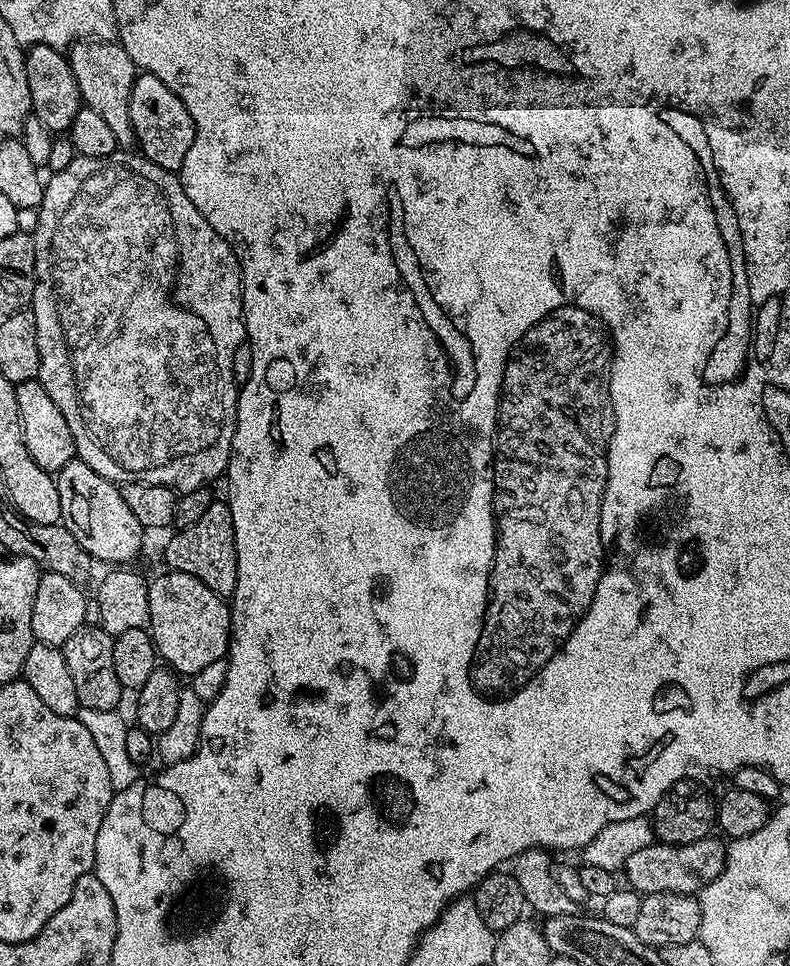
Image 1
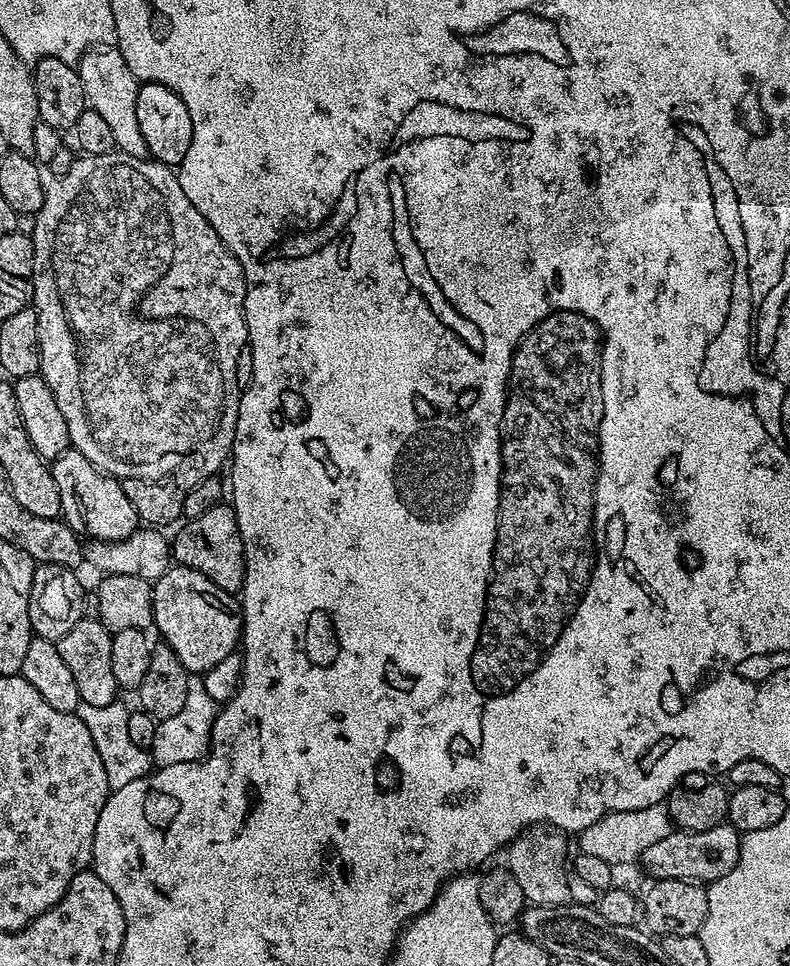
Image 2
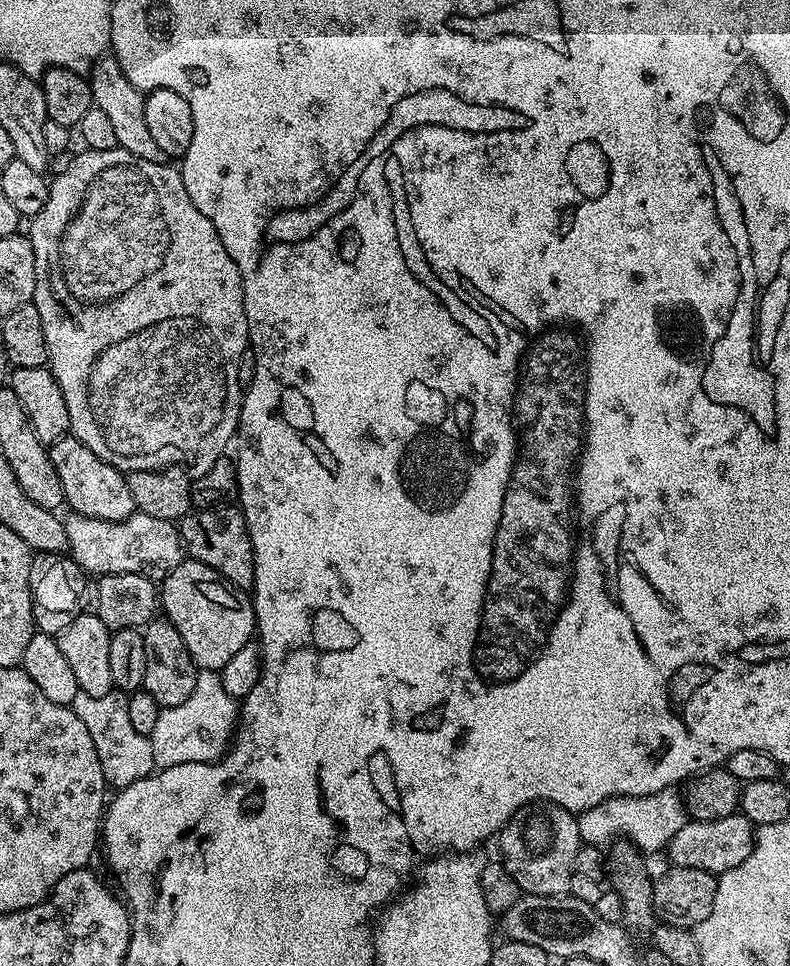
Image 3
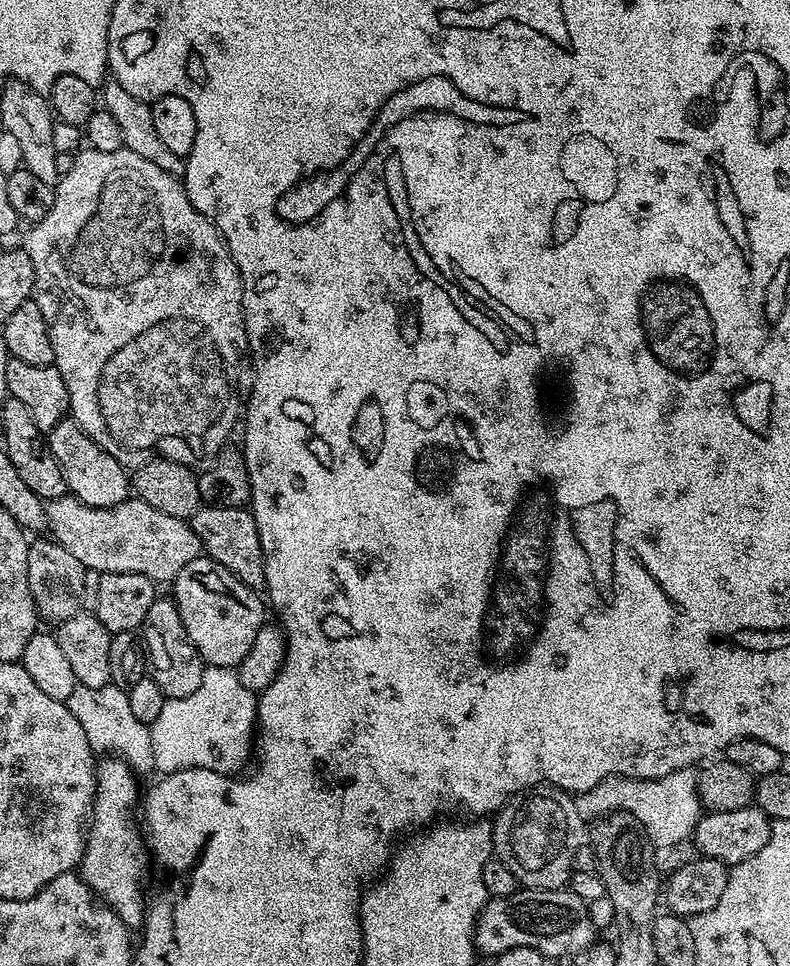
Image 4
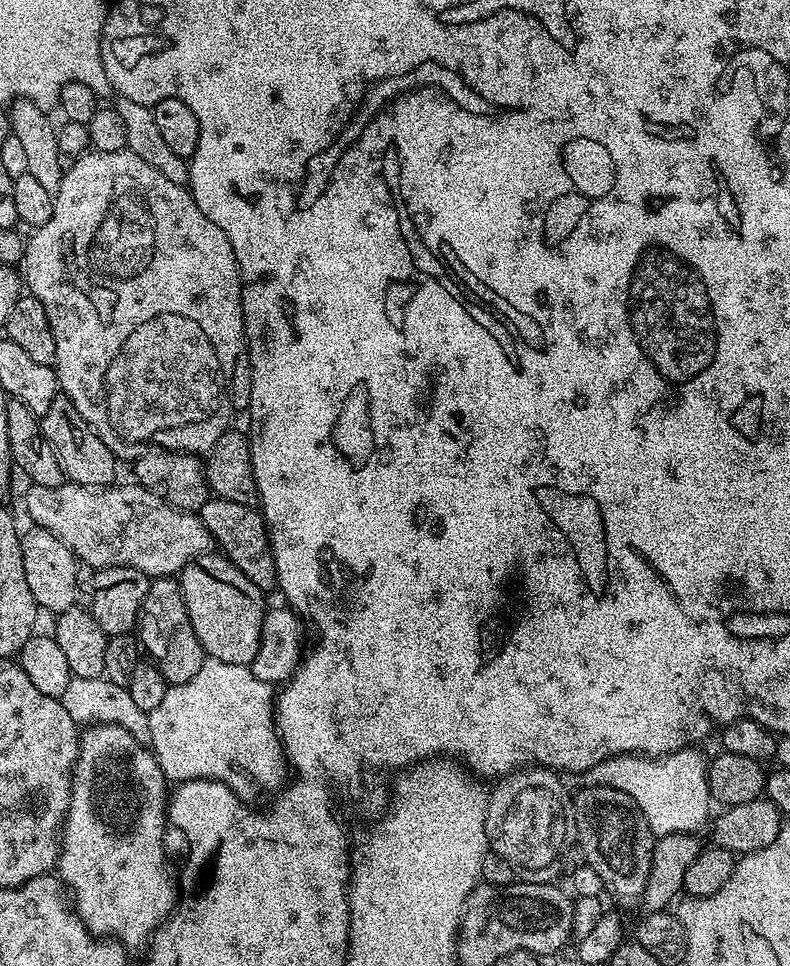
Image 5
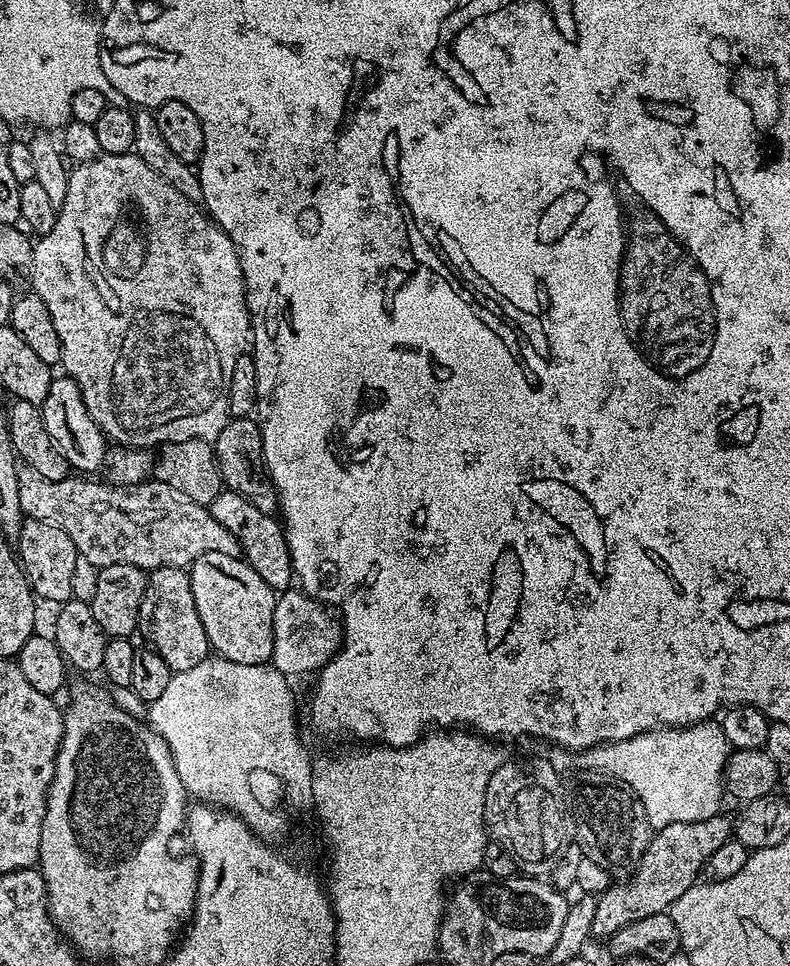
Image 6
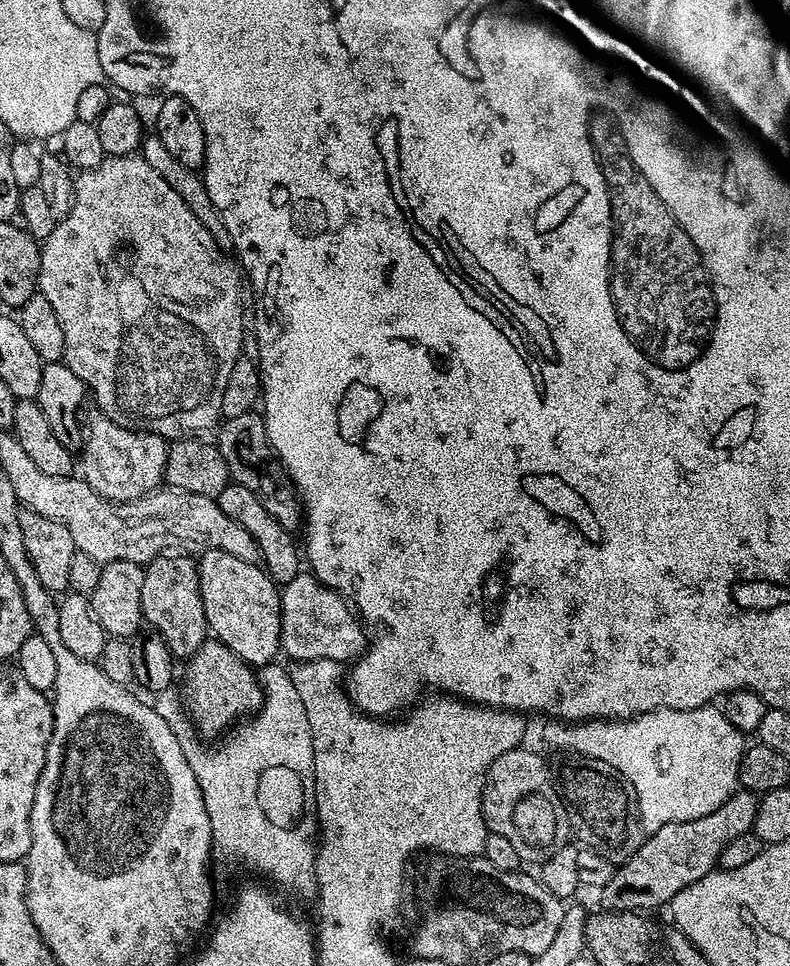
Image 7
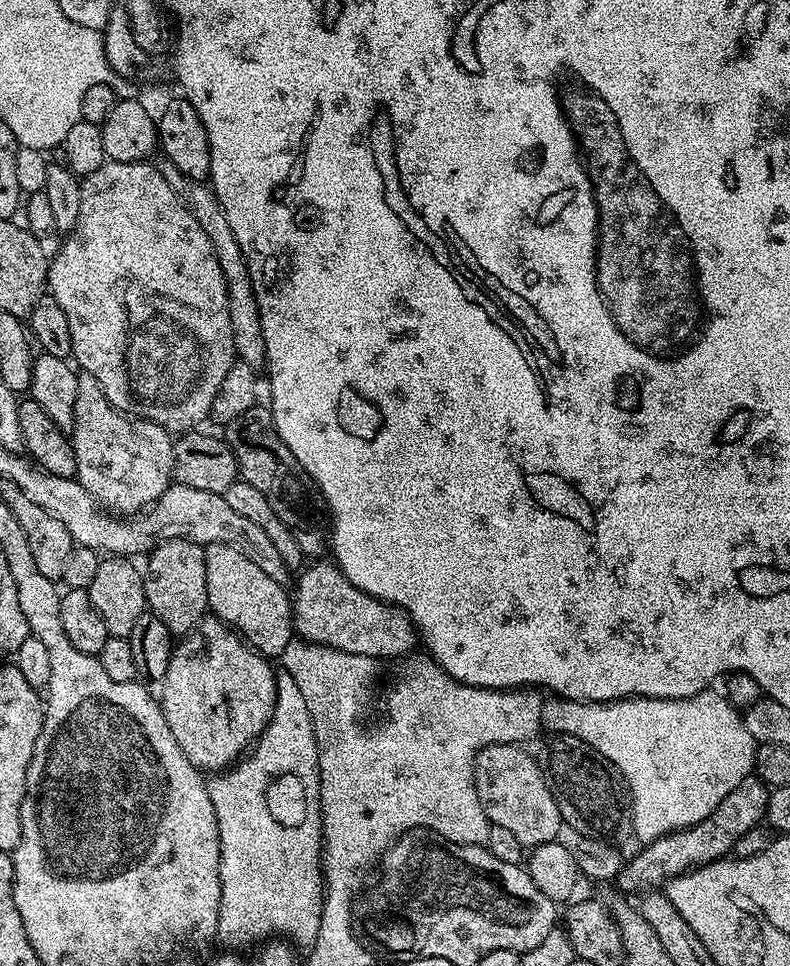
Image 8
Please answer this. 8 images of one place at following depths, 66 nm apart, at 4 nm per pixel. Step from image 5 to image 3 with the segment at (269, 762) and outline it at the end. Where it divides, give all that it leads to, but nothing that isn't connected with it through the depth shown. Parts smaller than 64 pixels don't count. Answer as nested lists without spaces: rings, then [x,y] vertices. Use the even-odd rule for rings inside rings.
[[[212,670],[197,671],[194,690],[182,706],[161,708],[150,735],[153,762],[157,769],[179,764],[210,764],[227,753],[238,723],[237,697],[226,694],[219,675]]]

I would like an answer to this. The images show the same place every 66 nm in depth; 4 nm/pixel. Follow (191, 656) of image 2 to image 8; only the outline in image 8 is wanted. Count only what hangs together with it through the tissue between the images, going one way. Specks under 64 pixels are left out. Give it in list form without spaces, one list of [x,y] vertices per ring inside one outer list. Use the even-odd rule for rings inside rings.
[[[228,544],[207,545],[204,549],[204,557],[206,558],[206,594],[211,615],[228,625],[232,631],[239,632],[244,643],[252,645],[261,656],[280,657],[288,643],[294,638],[289,589],[283,584],[274,582],[274,578],[270,578],[270,574],[258,570],[258,566],[254,566],[254,562],[250,562],[250,558],[246,558],[246,554],[242,554]]]

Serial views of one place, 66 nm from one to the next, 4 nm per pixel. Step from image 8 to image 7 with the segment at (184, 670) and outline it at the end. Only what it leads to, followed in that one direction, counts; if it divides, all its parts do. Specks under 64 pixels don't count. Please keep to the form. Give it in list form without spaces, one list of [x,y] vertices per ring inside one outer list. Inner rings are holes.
[[[205,640],[193,656],[187,657],[186,664],[188,669],[184,672],[182,700],[186,705],[188,719],[201,737],[219,737],[237,722],[259,712],[264,705],[264,687],[261,686],[260,677],[253,665],[238,658],[238,654],[234,654],[234,650],[227,648],[220,640]]]

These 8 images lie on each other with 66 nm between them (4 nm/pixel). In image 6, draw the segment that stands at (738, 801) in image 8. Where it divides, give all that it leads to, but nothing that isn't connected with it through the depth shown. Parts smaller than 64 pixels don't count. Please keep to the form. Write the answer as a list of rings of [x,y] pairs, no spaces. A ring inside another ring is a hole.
[[[717,814],[694,822],[670,822],[670,826],[655,829],[652,840],[646,846],[642,858],[625,884],[613,883],[596,896],[593,937],[611,937],[622,926],[635,920],[650,918],[659,912],[667,912],[670,905],[678,902],[686,890],[701,879],[706,862],[718,846],[730,839],[734,832],[734,820],[730,815]]]

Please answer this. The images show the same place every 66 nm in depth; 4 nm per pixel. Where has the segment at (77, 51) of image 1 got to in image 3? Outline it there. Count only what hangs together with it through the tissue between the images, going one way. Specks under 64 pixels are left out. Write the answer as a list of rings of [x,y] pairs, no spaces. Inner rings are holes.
[[[111,54],[101,56],[92,65],[92,71],[87,77],[87,82],[92,87],[94,107],[103,110],[113,126],[117,145],[139,160],[154,162],[155,164],[165,163],[164,151],[154,143],[150,129],[146,126],[145,93],[137,90],[130,82],[130,78],[126,78],[126,74],[122,74],[122,66],[118,66],[116,57]]]

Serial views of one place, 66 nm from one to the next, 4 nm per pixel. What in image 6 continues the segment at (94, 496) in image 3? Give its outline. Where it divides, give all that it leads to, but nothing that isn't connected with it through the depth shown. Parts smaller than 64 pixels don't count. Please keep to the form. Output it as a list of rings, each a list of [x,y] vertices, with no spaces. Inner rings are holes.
[[[60,374],[53,378],[50,390],[39,406],[42,422],[46,422],[46,431],[50,433],[54,446],[58,446],[58,450],[66,458],[69,469],[80,474],[96,474],[99,468],[101,471],[105,467],[104,431],[90,418],[86,402],[82,402],[82,390],[78,390],[78,382],[74,382],[72,376]]]

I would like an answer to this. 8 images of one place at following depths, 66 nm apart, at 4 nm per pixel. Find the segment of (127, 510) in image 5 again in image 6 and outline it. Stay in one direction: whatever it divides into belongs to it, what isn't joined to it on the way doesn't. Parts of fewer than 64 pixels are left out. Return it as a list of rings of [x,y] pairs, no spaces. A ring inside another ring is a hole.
[[[21,467],[18,498],[22,498],[22,510],[30,520],[50,522],[66,534],[70,534],[70,542],[74,542],[79,559],[93,564],[93,569],[99,570],[106,566],[138,566],[145,570],[174,566],[187,569],[198,558],[198,554],[230,554],[240,556],[241,551],[234,534],[220,525],[210,514],[207,506],[186,498],[186,494],[178,494],[170,486],[158,479],[149,478],[139,484],[117,486],[111,482],[99,484],[96,478],[85,478],[80,474],[70,474],[64,480],[42,478],[34,469]]]

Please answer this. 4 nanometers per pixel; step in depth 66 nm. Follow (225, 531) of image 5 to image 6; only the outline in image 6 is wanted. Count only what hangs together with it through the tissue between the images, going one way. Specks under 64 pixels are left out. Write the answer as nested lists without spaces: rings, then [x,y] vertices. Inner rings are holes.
[[[227,490],[220,491],[218,498],[214,498],[214,502],[207,507],[210,514],[214,514],[214,519],[226,526],[230,534],[234,534],[243,559],[262,577],[266,586],[270,586],[278,594],[293,587],[292,559],[288,553],[281,521],[273,513],[258,510],[258,506],[254,506],[254,502],[247,500],[241,492]]]

